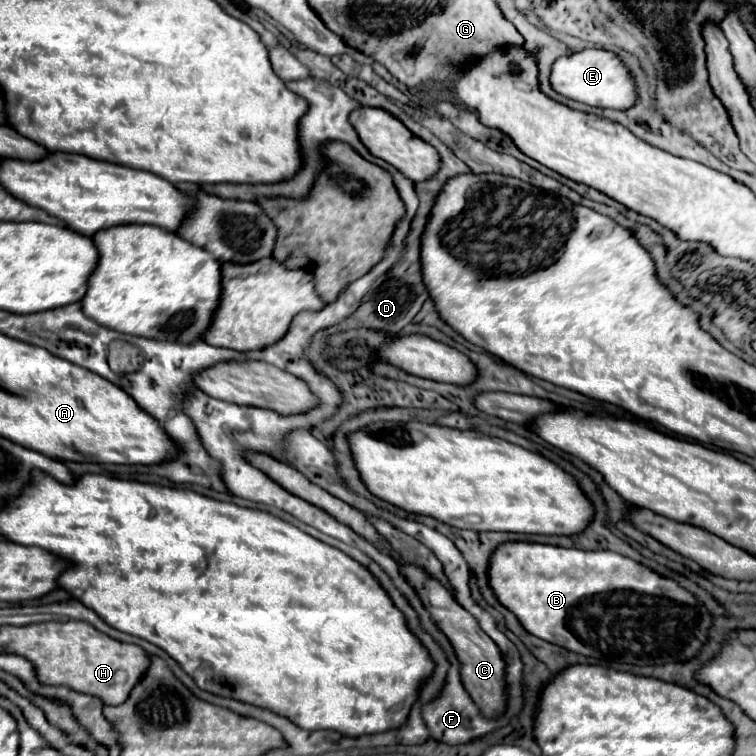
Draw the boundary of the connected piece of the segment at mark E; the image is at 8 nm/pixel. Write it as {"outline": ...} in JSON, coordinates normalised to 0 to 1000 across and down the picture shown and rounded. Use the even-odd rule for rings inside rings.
{"outline":[[[778,63],[751,74],[743,74],[730,87],[728,101],[730,116],[757,132],[772,135],[778,140],[810,143],[810,146],[831,146],[841,138],[841,108],[836,103],[833,90],[823,82],[823,77],[807,66]]]}

